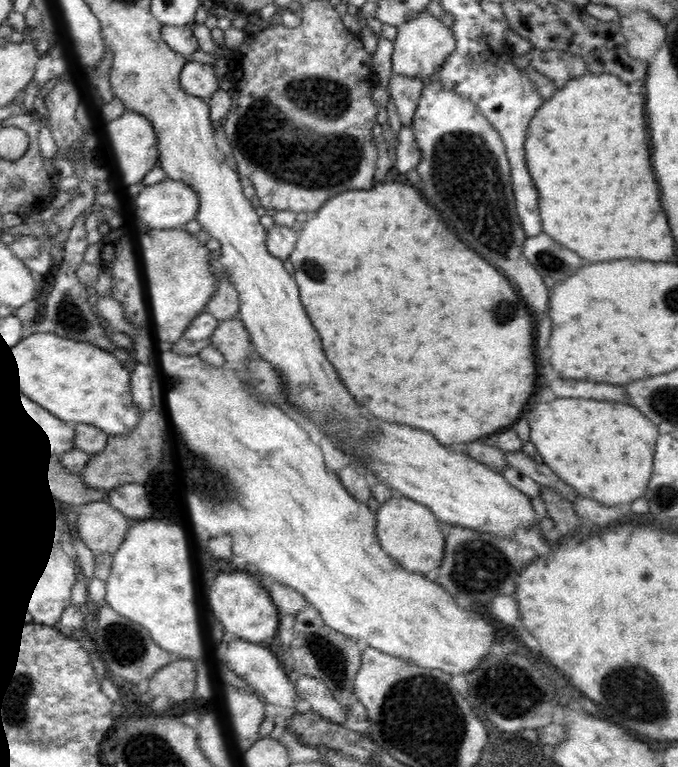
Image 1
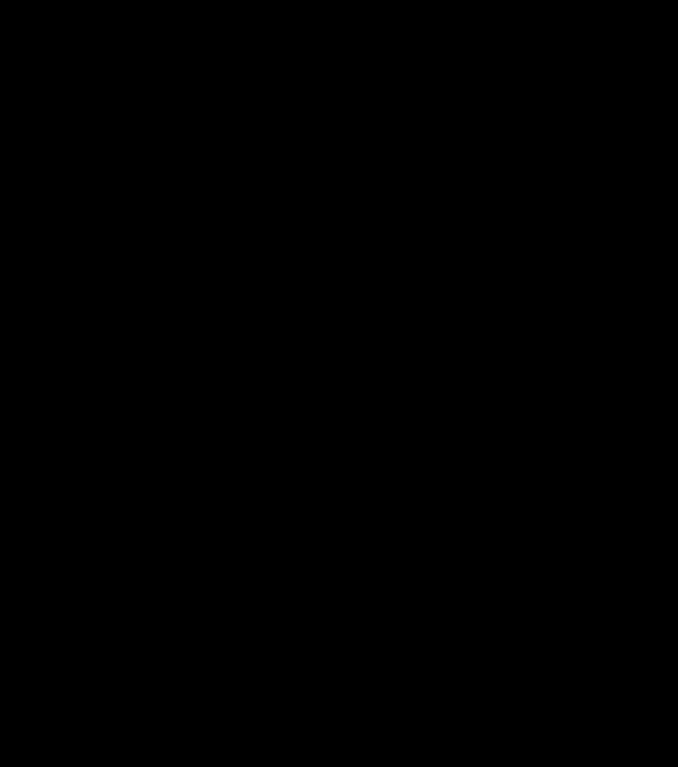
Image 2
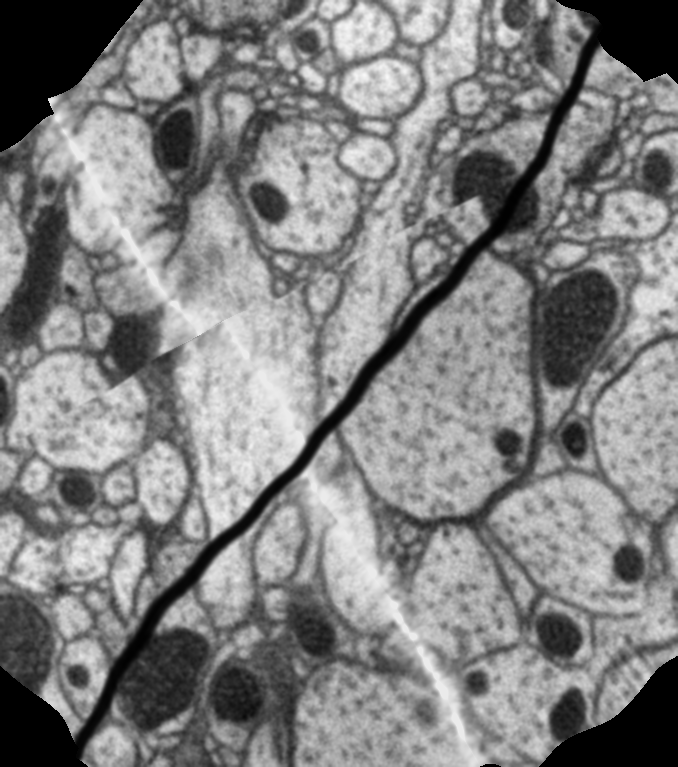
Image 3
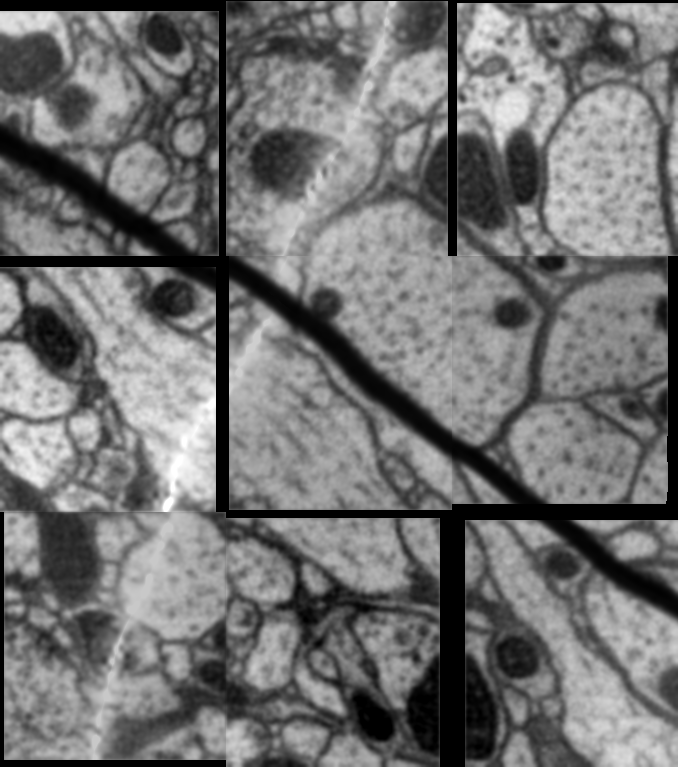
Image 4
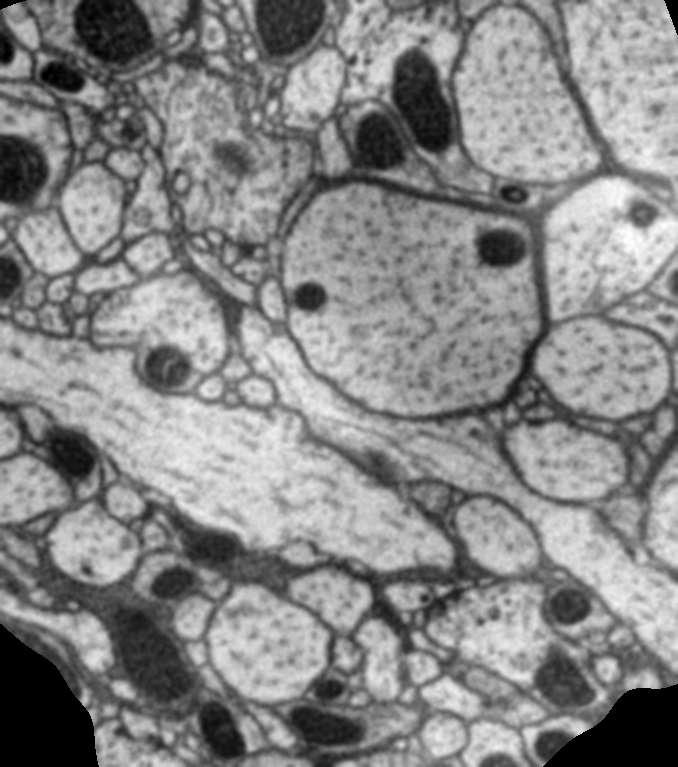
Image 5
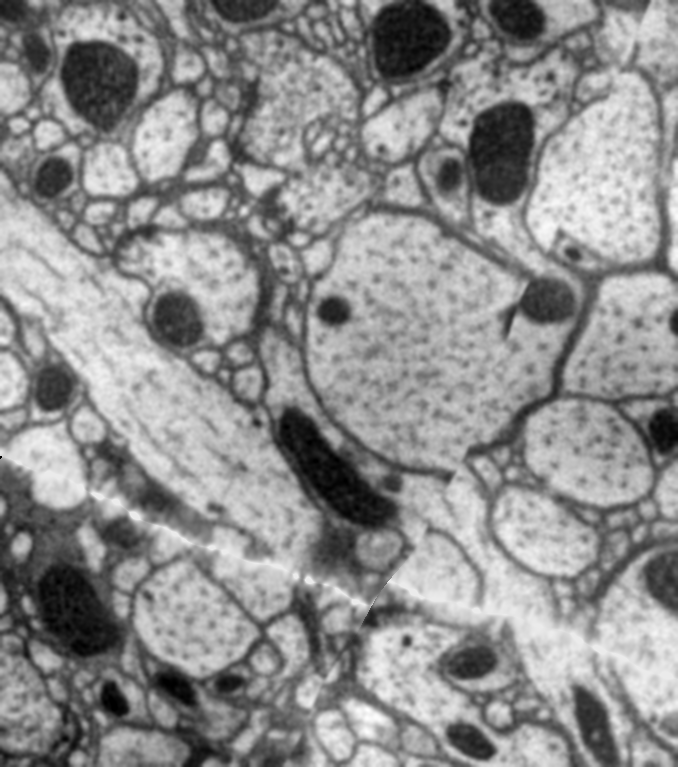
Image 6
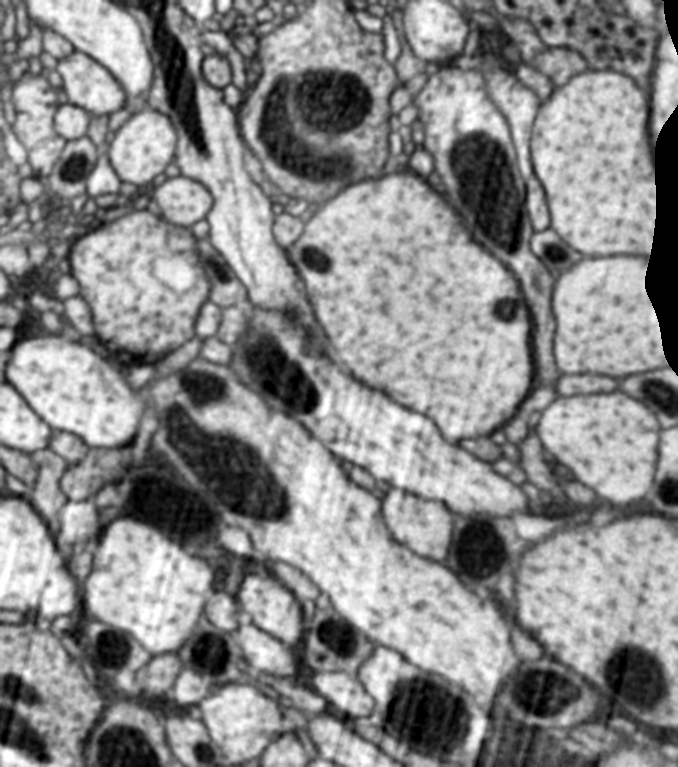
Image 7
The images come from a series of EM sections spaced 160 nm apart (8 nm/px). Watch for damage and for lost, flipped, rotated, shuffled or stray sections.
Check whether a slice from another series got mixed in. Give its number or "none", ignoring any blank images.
none

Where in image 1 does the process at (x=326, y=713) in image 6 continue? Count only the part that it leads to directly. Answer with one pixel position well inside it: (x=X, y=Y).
(x=266, y=761)

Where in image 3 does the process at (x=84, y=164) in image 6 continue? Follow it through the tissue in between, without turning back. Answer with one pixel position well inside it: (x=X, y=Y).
(x=369, y=30)

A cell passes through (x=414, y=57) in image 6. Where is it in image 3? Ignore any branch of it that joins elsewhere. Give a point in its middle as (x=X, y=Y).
(x=674, y=161)

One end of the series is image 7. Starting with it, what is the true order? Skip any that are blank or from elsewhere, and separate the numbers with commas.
7, 1, 3, 4, 5, 6

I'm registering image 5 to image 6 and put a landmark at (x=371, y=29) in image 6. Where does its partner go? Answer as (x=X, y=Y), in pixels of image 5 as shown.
(x=254, y=26)

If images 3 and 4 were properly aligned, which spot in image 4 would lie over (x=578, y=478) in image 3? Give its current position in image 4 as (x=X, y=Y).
(x=574, y=279)

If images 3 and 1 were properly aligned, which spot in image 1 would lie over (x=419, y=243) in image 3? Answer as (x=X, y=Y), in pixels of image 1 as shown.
(x=270, y=249)

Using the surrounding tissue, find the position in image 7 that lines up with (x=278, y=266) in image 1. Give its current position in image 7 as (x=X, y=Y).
(x=285, y=264)

